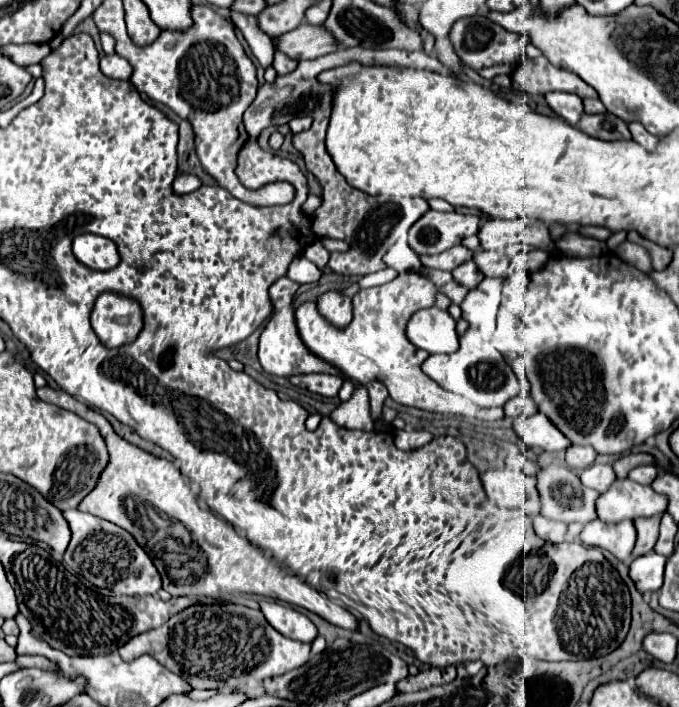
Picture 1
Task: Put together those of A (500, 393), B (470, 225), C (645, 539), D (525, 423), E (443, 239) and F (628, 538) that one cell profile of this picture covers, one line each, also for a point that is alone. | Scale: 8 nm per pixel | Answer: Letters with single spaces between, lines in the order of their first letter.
A
B E
C
D
F

